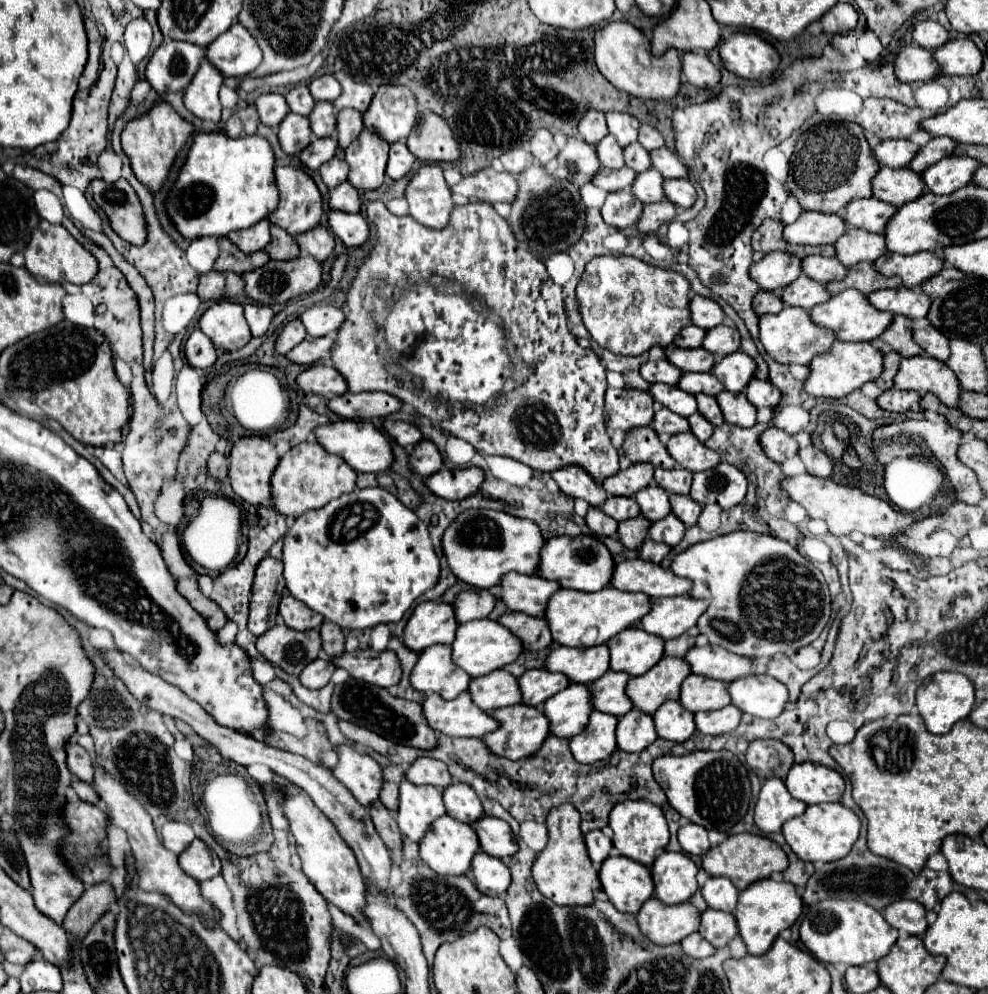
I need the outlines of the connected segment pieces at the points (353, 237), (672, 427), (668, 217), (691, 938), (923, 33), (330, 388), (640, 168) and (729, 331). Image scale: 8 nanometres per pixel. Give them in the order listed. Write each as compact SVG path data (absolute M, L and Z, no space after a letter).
M333 210L329 212L329 226L347 246L361 246L369 240L369 224L361 214Z
M661 408L653 418L653 428L657 430L657 434L661 434L661 432L679 434L679 432L689 430L689 422L687 422L687 418L671 412L669 408Z
M661 200L661 202L655 202L655 204L647 204L643 208L643 214L641 214L639 222L637 222L637 228L643 234L651 234L661 224L671 222L675 216L677 216L677 206L673 206L673 202L669 202L669 200Z
M693 932L687 938L683 938L681 948L685 950L685 954L689 954L693 958L707 958L715 952L715 948L705 938L701 938L699 932Z
M925 20L913 28L913 40L927 50L937 50L949 40L949 32L939 22Z
M311 366L305 372L301 372L297 376L297 386L303 392L313 392L313 394L321 394L327 396L329 394L345 394L349 392L349 386L345 386L345 378L341 378L341 374L337 374L337 370L333 366Z
M631 144L625 148L625 164L637 172L645 172L651 168L649 152L641 144Z
M731 324L715 326L707 332L703 340L703 348L707 348L711 354L717 354L719 358L731 352L737 352L741 348L741 334Z

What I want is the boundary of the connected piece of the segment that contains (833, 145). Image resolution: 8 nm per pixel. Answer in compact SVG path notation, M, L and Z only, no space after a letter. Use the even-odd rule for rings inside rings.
M825 122L803 132L791 156L791 176L787 188L801 202L803 210L839 214L851 200L873 196L873 178L879 170L877 158L867 144L861 126L853 122Z

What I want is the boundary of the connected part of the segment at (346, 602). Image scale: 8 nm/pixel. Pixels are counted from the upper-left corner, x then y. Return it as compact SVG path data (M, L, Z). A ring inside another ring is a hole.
M383 488L353 490L351 494L343 494L319 510L309 510L295 520L287 534L283 542L283 576L291 596L341 628L363 630L377 624L399 622L413 602L431 590L439 580L441 566L429 528L409 506Z

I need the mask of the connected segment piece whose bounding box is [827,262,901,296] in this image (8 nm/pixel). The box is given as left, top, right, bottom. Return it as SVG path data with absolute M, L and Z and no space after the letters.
M859 262L857 266L849 268L849 274L845 280L837 280L837 282L829 282L827 290L831 294L839 294L847 288L855 288L863 294L871 294L875 290L881 288L897 288L901 286L901 278L885 278L881 274L877 274L877 270L873 270L871 262Z

